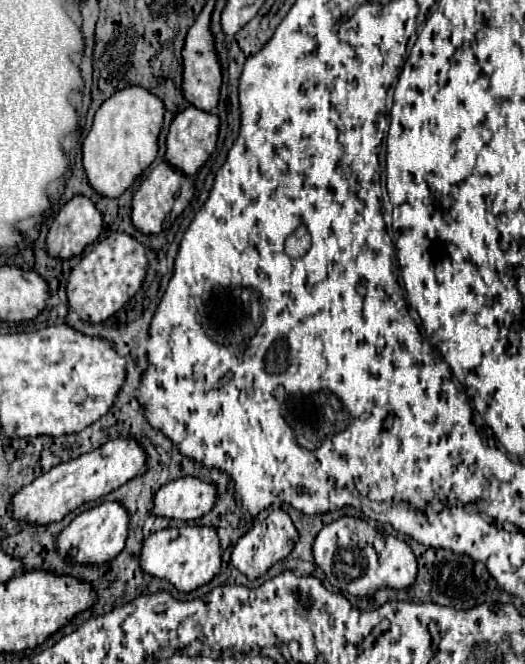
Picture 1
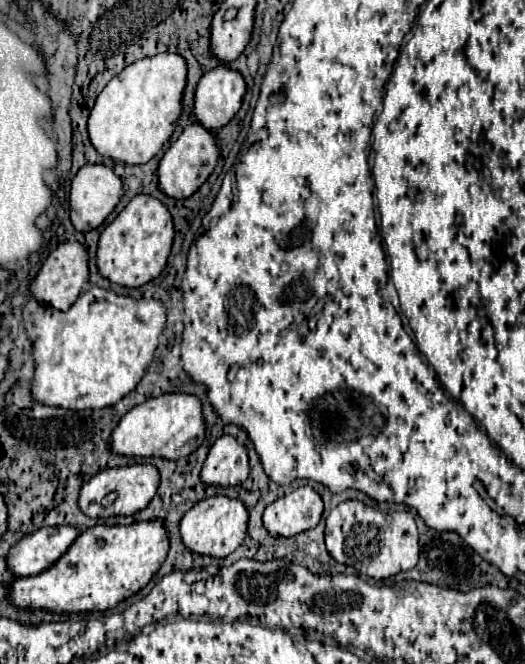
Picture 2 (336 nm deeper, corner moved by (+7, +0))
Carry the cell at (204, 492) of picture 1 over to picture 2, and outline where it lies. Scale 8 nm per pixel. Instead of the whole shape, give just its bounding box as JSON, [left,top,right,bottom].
[202,436,248,486]

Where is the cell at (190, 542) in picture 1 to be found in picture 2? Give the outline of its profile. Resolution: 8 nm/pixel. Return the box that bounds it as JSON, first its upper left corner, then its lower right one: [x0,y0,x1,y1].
[180,494,248,558]

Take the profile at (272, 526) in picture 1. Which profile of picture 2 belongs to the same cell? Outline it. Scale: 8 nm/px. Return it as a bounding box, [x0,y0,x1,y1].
[264,486,322,538]

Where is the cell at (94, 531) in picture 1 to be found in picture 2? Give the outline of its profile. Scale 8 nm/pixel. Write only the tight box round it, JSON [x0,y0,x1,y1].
[80,464,160,518]

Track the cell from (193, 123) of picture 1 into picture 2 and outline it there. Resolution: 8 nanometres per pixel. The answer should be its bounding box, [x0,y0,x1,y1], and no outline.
[194,64,244,130]

